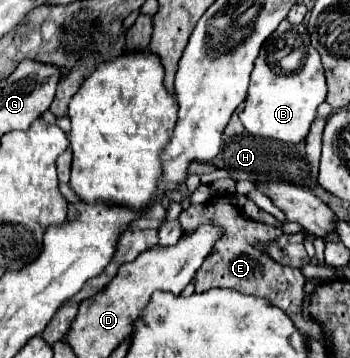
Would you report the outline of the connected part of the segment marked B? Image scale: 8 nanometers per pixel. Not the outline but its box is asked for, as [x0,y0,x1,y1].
[240,20,326,144]

